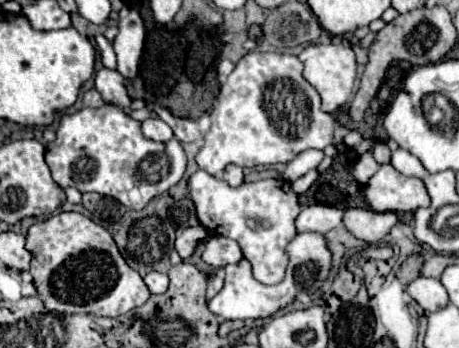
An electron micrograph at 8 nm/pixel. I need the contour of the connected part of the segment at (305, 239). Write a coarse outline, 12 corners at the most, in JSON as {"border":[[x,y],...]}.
{"border":[[298,233],[282,283],[266,287],[246,259],[228,265],[208,303],[220,319],[262,319],[328,281],[320,233]]}

